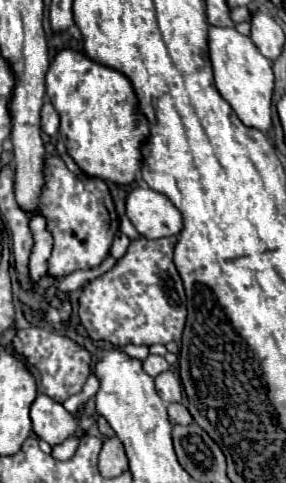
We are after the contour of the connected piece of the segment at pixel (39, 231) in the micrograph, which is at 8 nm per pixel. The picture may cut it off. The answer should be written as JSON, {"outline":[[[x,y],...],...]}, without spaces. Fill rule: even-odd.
{"outline":[[[41,215],[31,219],[31,231],[35,237],[35,245],[33,245],[33,251],[29,257],[29,273],[31,273],[31,279],[37,281],[47,271],[47,259],[53,249],[53,237],[47,229],[47,221]]]}

